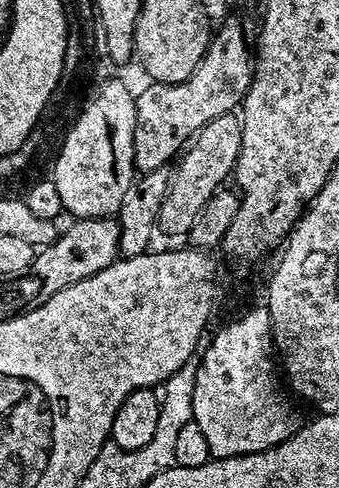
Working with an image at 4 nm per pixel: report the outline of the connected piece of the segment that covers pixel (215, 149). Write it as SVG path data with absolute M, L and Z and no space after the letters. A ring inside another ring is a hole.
M235 115L219 116L200 128L190 143L183 149L174 171L171 173L172 184L166 194L166 202L162 202L162 210L156 223L161 233L168 236L187 237L190 226L194 226L194 218L198 218L198 210L210 202L210 198L225 183L224 180L236 171L236 159L240 149L240 120Z

